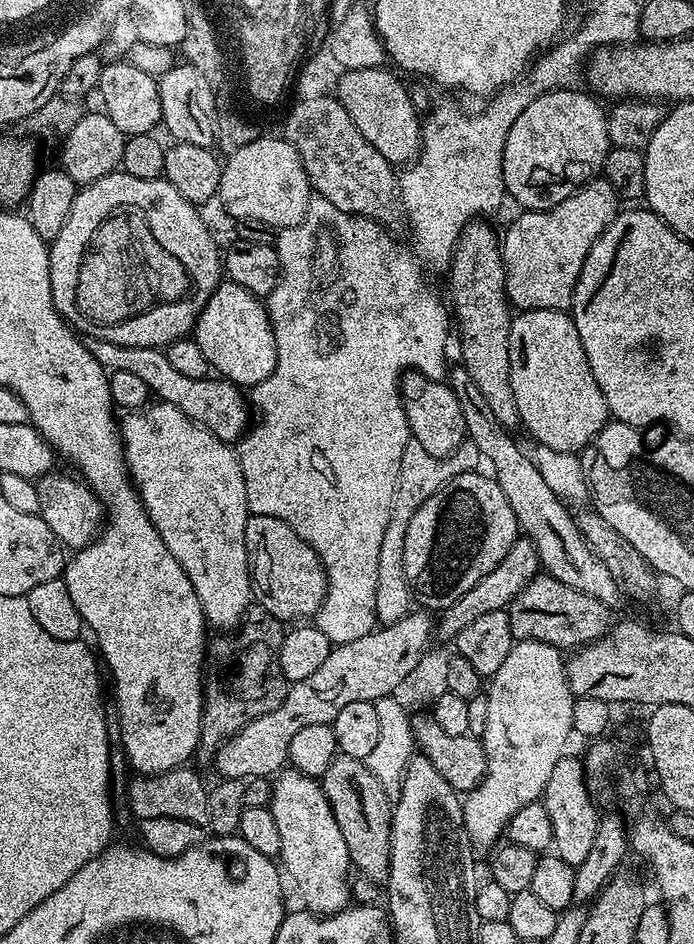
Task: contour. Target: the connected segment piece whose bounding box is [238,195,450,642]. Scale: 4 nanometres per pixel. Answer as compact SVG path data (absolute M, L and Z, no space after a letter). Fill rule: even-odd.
M313 195L309 202L309 208L306 210L305 217L302 222L295 225L293 228L279 229L275 249L280 259L280 281L275 290L266 297L266 307L268 309L268 317L272 323L272 333L274 334L274 342L276 343L276 365L274 366L274 374L270 374L270 378L266 382L256 385L250 392L250 404L253 409L260 411L260 421L253 423L248 431L244 433L238 444L238 455L240 457L240 465L242 466L242 474L246 478L246 498L248 499L248 511L254 516L269 516L270 518L282 518L282 522L290 525L298 534L298 538L305 540L308 545L313 548L320 556L320 561L324 563L324 572L328 576L328 594L324 597L324 605L317 610L314 617L315 627L322 630L322 634L326 634L326 638L330 638L334 642L343 642L353 640L354 638L362 638L366 634L370 634L378 624L375 612L375 590L378 589L378 558L379 551L382 547L383 534L387 528L387 522L390 520L391 504L394 502L396 487L398 486L399 467L402 461L402 454L405 453L406 444L410 439L408 430L408 419L406 418L406 410L404 409L404 397L400 395L400 384L402 377L409 370L413 372L421 372L426 378L431 380L443 381L446 373L449 371L450 363L444 357L444 351L448 348L448 320L450 324L450 312L440 305L440 296L434 289L428 285L428 280L424 277L424 272L420 268L416 268L417 257L411 251L407 252L400 244L395 244L388 236L389 233L383 227L377 225L375 220L367 220L364 216L352 216L349 212L338 210L338 206L334 206L330 202L326 202L326 198Z

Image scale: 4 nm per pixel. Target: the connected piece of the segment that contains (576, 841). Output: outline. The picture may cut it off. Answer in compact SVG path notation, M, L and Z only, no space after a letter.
M571 754L560 757L558 766L554 766L553 772L550 773L550 782L546 782L544 787L542 803L552 819L552 843L555 855L573 866L586 862L586 854L590 854L590 846L594 846L601 813L584 782L583 759L576 757L575 760Z

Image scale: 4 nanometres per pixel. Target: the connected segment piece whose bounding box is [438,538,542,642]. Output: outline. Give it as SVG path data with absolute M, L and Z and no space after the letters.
M517 538L514 546L506 554L506 558L502 558L502 562L498 562L498 566L494 566L494 570L490 570L490 574L486 574L486 578L482 578L474 586L470 586L470 590L466 590L466 594L462 594L462 598L458 598L458 602L454 602L439 613L439 639L441 636L448 642L455 641L456 635L462 630L466 630L466 626L470 626L470 622L476 621L480 615L490 614L490 610L507 609L512 599L538 575L541 568L540 555L536 553L536 547L532 545L532 541L527 538Z

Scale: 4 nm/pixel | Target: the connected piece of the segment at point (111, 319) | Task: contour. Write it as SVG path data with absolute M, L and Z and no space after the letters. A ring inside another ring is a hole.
M117 170L108 176L98 178L98 182L83 185L74 198L74 206L70 206L70 218L66 218L66 226L58 230L58 238L51 241L48 250L50 262L50 286L56 309L77 333L93 340L114 342L118 346L146 346L147 348L167 349L175 340L183 340L196 327L196 320L202 314L208 299L222 282L222 252L216 249L217 237L207 228L199 217L197 205L190 203L170 182L159 179L146 182L142 178L134 178L123 170Z

